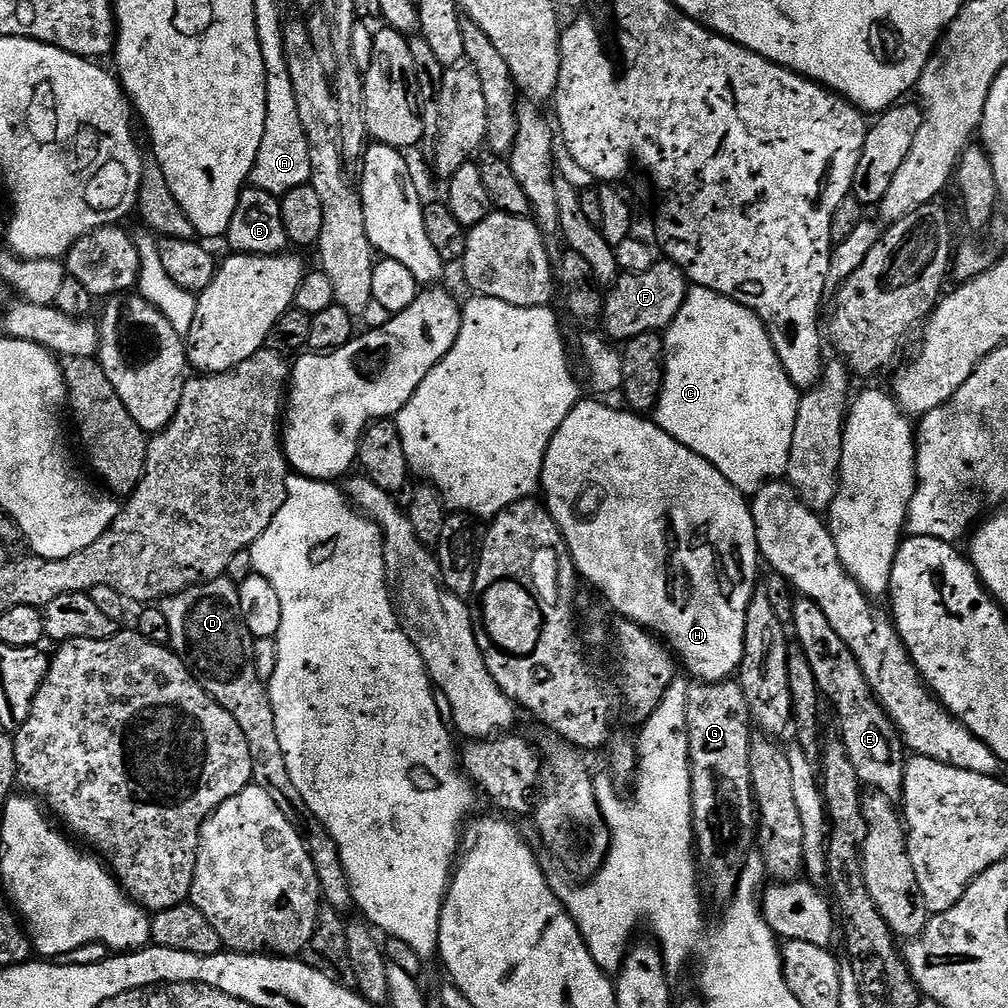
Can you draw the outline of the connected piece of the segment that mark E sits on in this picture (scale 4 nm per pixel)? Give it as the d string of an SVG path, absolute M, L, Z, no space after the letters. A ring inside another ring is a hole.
M803 598L793 599L791 606L790 628L792 624L796 631L795 643L810 664L819 695L832 703L840 719L838 735L846 746L846 754L850 754L850 766L854 766L854 774L865 789L885 798L899 797L904 787L906 756L896 727L876 703L852 651L842 642L842 638L838 638L838 634L834 634L834 626L826 622L826 614L822 614L820 607L813 600Z

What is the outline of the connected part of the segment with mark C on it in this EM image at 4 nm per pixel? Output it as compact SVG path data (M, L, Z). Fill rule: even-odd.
M692 286L689 287L686 298L682 302L682 308L678 310L672 323L668 325L663 337L664 388L660 392L660 400L654 409L656 425L662 430L666 430L666 434L670 434L670 438L682 442L682 446L694 450L694 454L706 458L706 462L710 462L710 466L714 466L718 470L718 474L722 474L722 478L726 478L726 482L730 482L730 486L734 486L742 494L751 494L761 484L783 477L788 470L790 442L794 438L794 422L798 418L801 393L790 382L786 370L782 370L782 366L778 362L778 354L770 342L770 334L764 329L764 323L761 322L759 316L746 306L742 306L714 290Z

